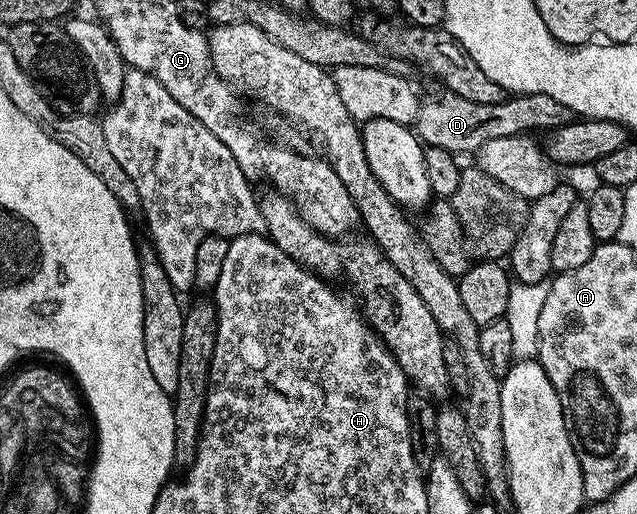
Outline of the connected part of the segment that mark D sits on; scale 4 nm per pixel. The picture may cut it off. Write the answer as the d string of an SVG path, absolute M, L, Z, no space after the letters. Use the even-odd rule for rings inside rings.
M440 93L422 101L417 113L415 133L426 147L443 148L456 156L476 155L483 148L483 144L487 144L487 140L537 132L533 130L552 132L558 126L566 126L575 118L571 108L559 104L559 100L554 100L551 96L542 94L507 96L499 104L471 104L471 100L463 100L463 96Z

